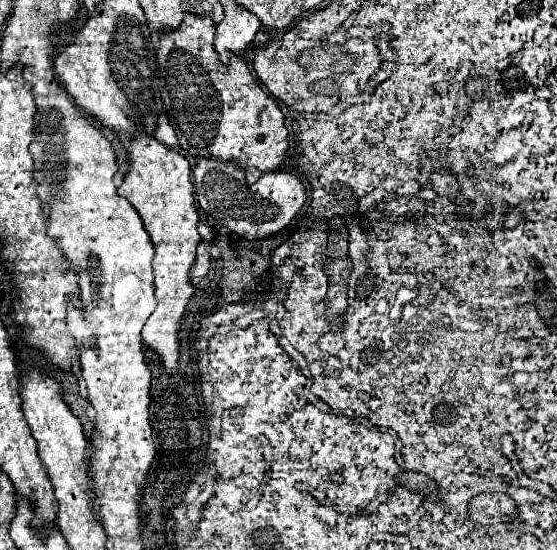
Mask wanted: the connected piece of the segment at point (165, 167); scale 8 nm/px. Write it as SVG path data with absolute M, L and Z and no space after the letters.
M142 132L136 138L130 138L130 170L118 188L118 194L124 196L140 214L144 228L154 244L154 296L156 310L148 318L142 330L142 342L148 350L160 356L160 362L166 374L178 372L178 330L180 318L186 310L188 300L194 294L194 286L190 282L190 268L194 264L196 246L200 242L200 234L196 230L198 210L194 204L194 186L190 180L190 164L178 152L160 144L154 136Z

